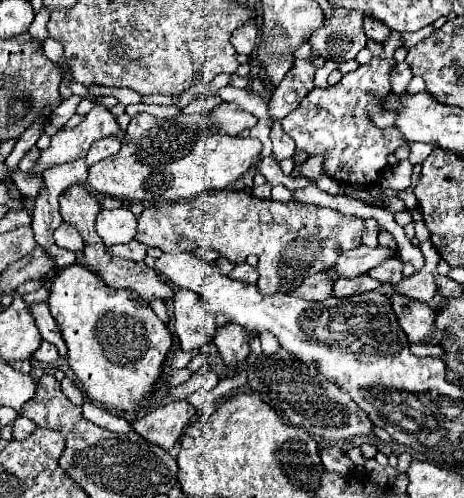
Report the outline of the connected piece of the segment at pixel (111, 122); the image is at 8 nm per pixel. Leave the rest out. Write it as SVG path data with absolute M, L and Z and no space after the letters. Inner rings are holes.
M94 106L76 128L62 128L58 134L52 136L50 146L40 152L36 166L30 170L30 174L42 176L48 168L56 164L66 164L84 158L92 142L114 134L118 134L118 138L124 136L116 118L110 114L108 108Z

